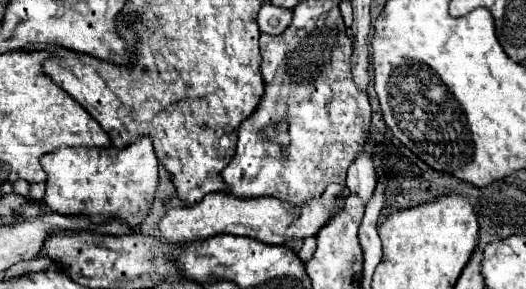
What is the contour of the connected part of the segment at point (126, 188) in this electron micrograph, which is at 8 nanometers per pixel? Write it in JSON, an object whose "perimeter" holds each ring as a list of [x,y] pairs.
{"perimeter":[[[141,135],[131,145],[117,149],[117,147],[61,147],[57,151],[45,153],[41,157],[41,165],[47,173],[47,191],[45,191],[45,205],[51,211],[77,215],[89,215],[93,225],[103,223],[105,219],[121,219],[129,225],[139,225],[145,215],[149,213],[151,199],[155,197],[157,187],[157,157],[153,151],[153,143],[149,135]]]}

